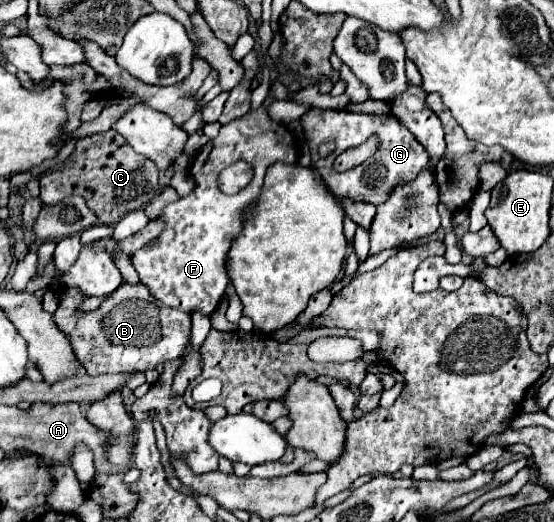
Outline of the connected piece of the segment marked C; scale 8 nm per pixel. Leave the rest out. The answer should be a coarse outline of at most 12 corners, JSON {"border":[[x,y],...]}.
{"border":[[117,130],[77,142],[41,202],[83,196],[101,224],[143,210],[159,170]]}

